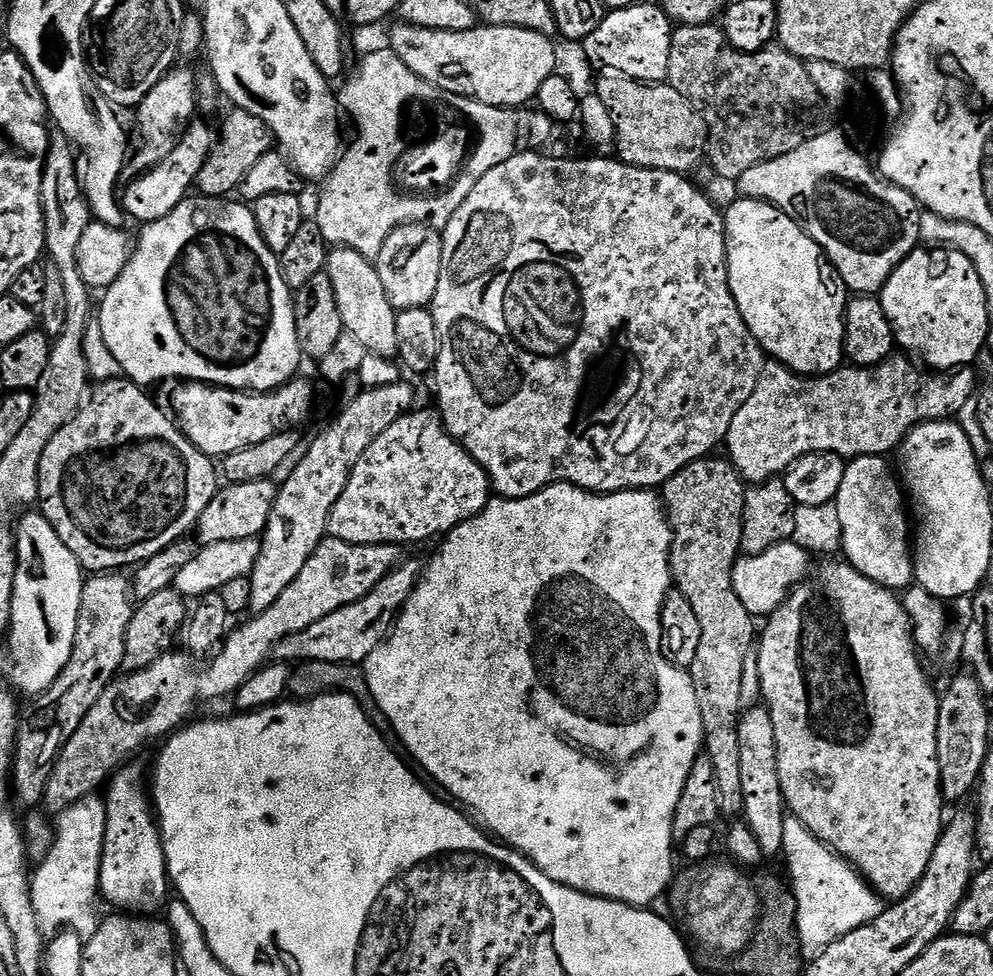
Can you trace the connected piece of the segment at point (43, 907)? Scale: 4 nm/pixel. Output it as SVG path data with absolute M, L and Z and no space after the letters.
M93 794L86 798L80 798L74 806L70 806L64 812L59 813L58 819L55 821L56 837L54 838L54 846L50 850L50 854L46 854L46 862L37 865L30 878L32 882L32 901L34 902L34 910L38 914L40 928L46 934L55 934L67 930L74 934L78 934L78 938L88 941L90 938L94 938L94 934L100 929L101 917L99 915L96 916L96 900L98 904L98 897L100 896L100 867L102 866L102 852L104 850L104 843L106 842L107 818L108 801L100 794Z

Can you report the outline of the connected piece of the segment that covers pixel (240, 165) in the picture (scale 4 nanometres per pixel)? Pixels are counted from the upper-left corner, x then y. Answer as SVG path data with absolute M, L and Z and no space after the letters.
M233 107L231 111L232 113L225 118L224 125L218 128L218 139L212 145L212 153L208 155L208 161L202 166L196 179L201 196L231 197L239 189L246 174L250 174L250 169L258 163L258 158L273 151L274 137L268 129L268 124L262 122L262 118L237 107Z

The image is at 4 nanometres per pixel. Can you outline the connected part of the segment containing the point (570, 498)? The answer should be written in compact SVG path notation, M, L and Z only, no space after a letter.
M551 484L549 488L543 488L541 492L535 492L533 496L527 496L521 500L489 499L488 505L477 516L452 529L439 541L439 544L440 553L421 571L420 581L397 616L388 639L380 645L377 652L370 654L370 658L362 665L367 695L369 697L372 695L376 699L381 714L392 723L392 728L396 731L397 738L404 743L405 750L453 796L451 799L461 800L461 802L456 801L461 805L469 804L488 823L487 831L493 837L499 838L508 847L524 853L538 870L542 870L542 874L546 874L546 878L579 892L585 892L587 896L601 896L603 900L617 900L619 904L628 904L632 908L647 909L659 896L661 899L667 893L674 879L674 868L664 864L664 848L673 847L674 810L678 806L678 798L682 798L682 786L686 786L686 778L697 756L701 755L704 748L702 710L698 710L698 694L694 694L692 673L678 667L668 659L664 647L664 631L660 628L660 611L664 605L664 597L673 587L672 557L670 555L672 527L668 525L668 513L664 510L663 499L652 490L601 494L590 492L587 488L577 488L574 484Z

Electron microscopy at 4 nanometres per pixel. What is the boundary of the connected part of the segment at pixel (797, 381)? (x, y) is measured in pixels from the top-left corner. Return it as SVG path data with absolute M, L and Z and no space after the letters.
M893 355L880 364L875 364L873 368L841 366L826 376L811 378L801 376L779 362L765 363L758 386L754 386L754 394L750 394L742 410L734 414L734 422L730 422L728 431L726 456L740 473L740 479L749 485L764 484L787 472L794 462L815 452L837 452L845 458L887 457L888 452L895 453L905 438L920 424L952 420L959 417L962 406L973 403L975 367L965 366L948 371L925 370L919 363L899 355Z

